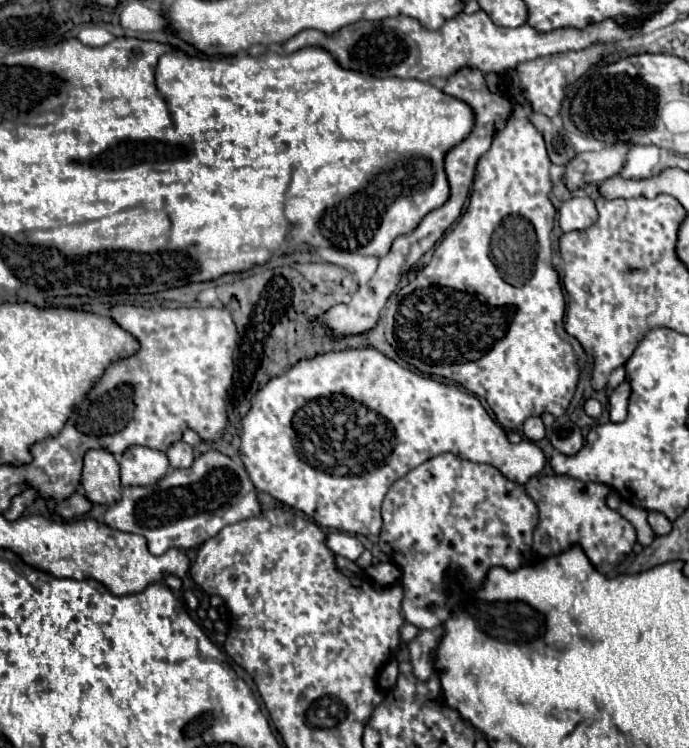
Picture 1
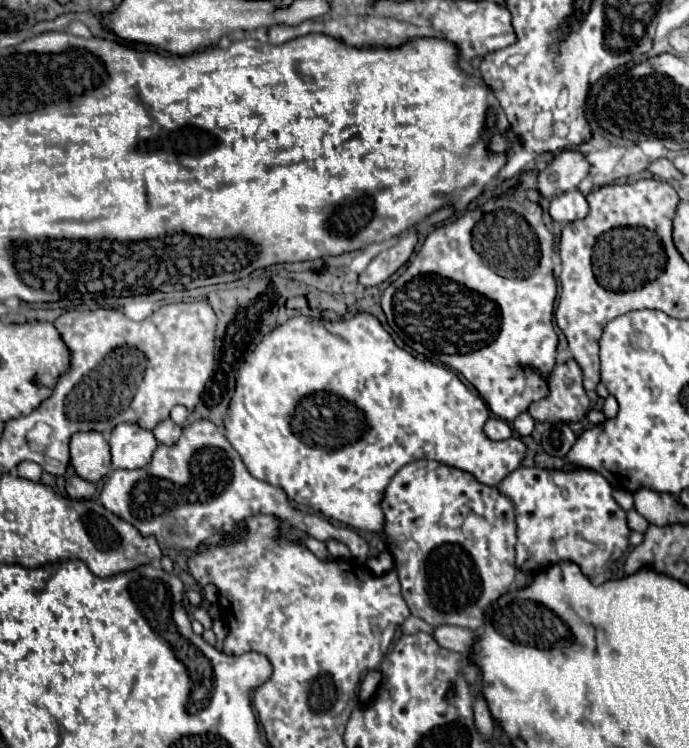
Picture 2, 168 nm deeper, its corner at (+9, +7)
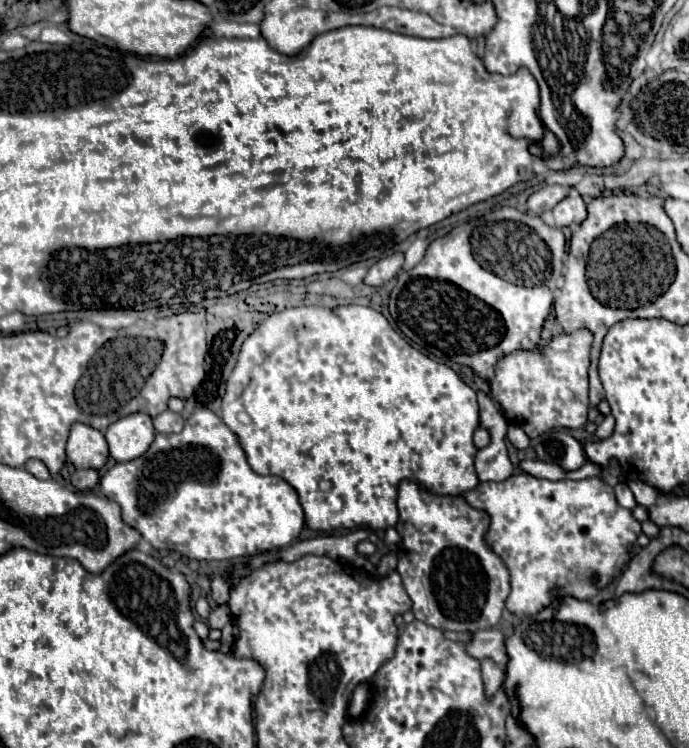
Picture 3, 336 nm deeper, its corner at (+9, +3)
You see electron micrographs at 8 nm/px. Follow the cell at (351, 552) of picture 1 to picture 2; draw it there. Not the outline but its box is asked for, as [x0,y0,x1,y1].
[100,420,368,560]

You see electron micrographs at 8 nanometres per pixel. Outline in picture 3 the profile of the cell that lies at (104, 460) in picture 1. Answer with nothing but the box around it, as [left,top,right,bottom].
[66,424,108,470]

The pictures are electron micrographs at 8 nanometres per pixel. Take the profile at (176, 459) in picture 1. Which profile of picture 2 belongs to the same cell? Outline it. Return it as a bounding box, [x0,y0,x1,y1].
[152,418,182,444]

